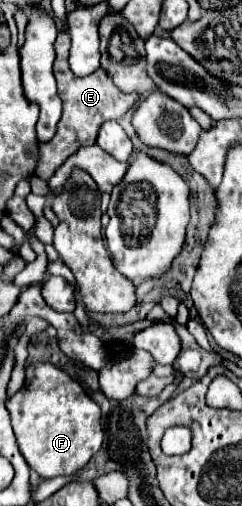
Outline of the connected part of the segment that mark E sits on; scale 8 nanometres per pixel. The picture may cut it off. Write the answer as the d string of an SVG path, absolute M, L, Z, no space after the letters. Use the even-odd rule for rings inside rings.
M67 33L57 35L55 53L57 53L55 79L57 79L57 93L63 101L63 117L57 125L55 137L51 141L39 143L39 165L35 167L35 175L41 179L49 179L55 173L55 169L59 169L59 165L63 165L63 161L71 157L71 153L75 153L75 149L83 145L93 145L101 123L109 119L119 119L139 101L139 93L123 93L115 89L113 81L107 77L107 71L103 69L97 69L95 73L87 77L75 77L67 63L67 57L69 57L69 35Z

